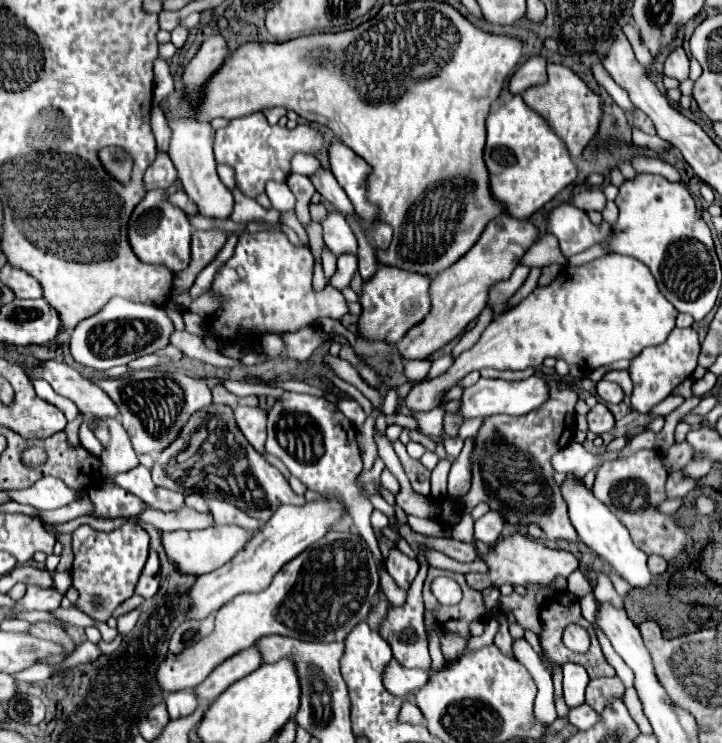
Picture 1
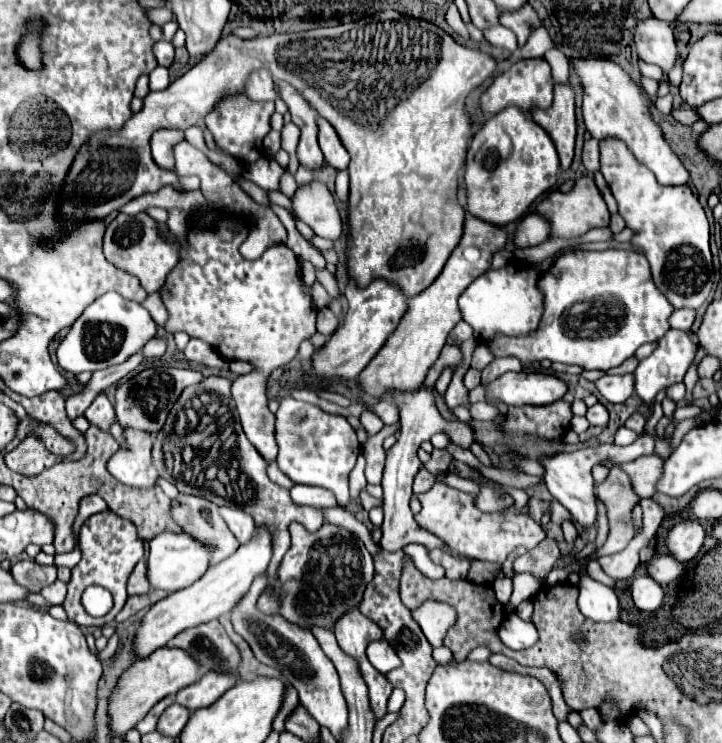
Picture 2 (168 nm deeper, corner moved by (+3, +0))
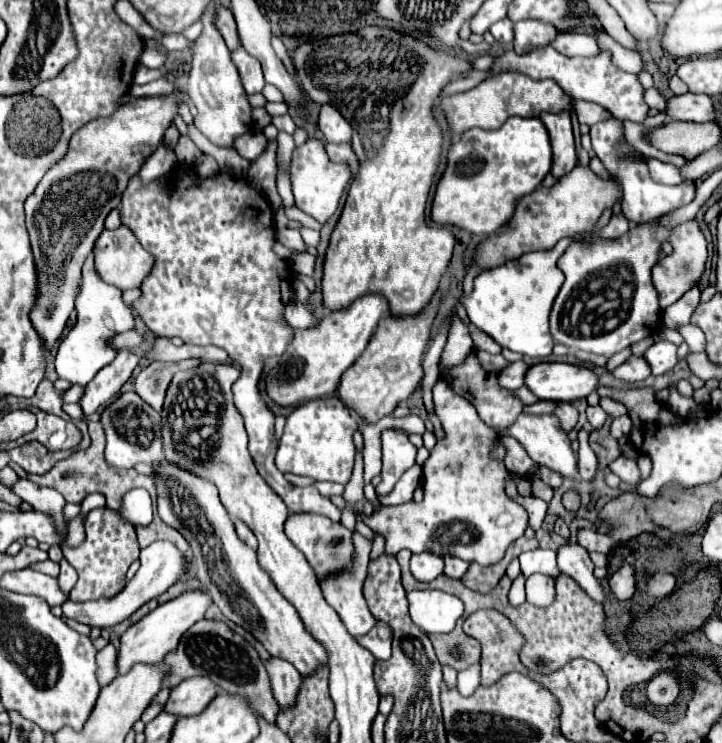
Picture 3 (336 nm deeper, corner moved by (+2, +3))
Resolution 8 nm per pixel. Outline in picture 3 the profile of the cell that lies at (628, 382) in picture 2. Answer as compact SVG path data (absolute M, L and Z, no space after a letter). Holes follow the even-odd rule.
M630 357L624 365L616 367L612 371L612 375L618 379L618 381L624 381L624 383L640 383L644 381L648 375L650 375L650 367L646 365L644 357Z

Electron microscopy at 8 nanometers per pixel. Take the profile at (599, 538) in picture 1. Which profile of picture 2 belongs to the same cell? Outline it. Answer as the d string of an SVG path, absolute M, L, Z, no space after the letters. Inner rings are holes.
M641 434L633 444L629 446L615 446L615 444L599 444L595 448L581 448L581 450L575 450L575 452L559 452L559 454L553 454L553 456L539 456L537 462L545 468L545 474L543 474L543 480L549 488L549 492L553 494L553 498L557 502L561 502L573 516L573 520L581 526L591 526L595 524L597 520L597 502L595 502L595 482L593 482L593 476L591 476L591 468L595 464L601 464L601 460L605 458L611 458L615 460L615 464L619 462L627 462L627 460L633 460L637 456L645 456L645 454L653 454L653 446L655 446L655 440L653 436L649 434Z

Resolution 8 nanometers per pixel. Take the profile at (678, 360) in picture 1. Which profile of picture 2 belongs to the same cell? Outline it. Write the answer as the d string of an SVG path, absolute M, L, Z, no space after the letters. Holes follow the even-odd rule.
M669 330L657 344L655 352L641 360L637 370L635 370L635 392L637 396L643 400L643 408L647 410L649 404L655 399L655 396L663 390L663 388L669 388L677 382L683 382L683 376L695 356L695 344L691 342L691 336L689 334L683 334L683 332L675 332L675 330Z

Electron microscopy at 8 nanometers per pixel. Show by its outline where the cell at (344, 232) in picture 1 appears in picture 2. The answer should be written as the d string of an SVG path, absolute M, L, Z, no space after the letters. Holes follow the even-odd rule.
M311 180L309 184L299 186L291 196L291 204L295 216L309 224L317 236L329 240L337 240L341 236L341 216L335 196L323 182Z

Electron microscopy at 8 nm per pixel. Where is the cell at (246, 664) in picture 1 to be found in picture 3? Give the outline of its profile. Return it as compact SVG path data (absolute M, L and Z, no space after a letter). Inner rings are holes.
M204 677L184 679L180 685L172 687L164 711L174 713L178 717L200 715L216 695L218 685L212 685L212 681L206 681Z

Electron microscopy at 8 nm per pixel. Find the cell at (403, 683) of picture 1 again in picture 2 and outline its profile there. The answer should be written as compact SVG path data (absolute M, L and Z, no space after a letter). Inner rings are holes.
M373 640L367 646L367 658L383 674L391 672L399 664L399 656L391 648L391 644L387 644L387 640Z

